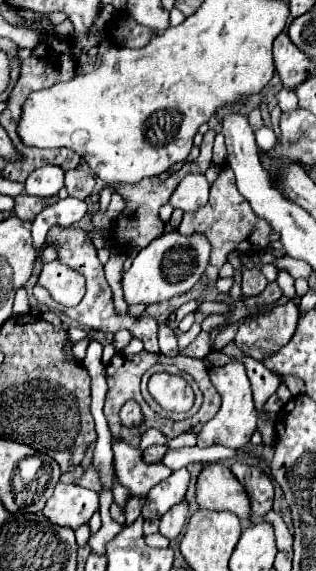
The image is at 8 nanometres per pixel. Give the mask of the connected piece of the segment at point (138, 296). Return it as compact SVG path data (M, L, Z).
M177 230L161 234L133 258L131 268L123 274L121 286L123 286L125 302L155 304L185 294L201 280L209 260L209 252L211 246L203 236L181 236Z

